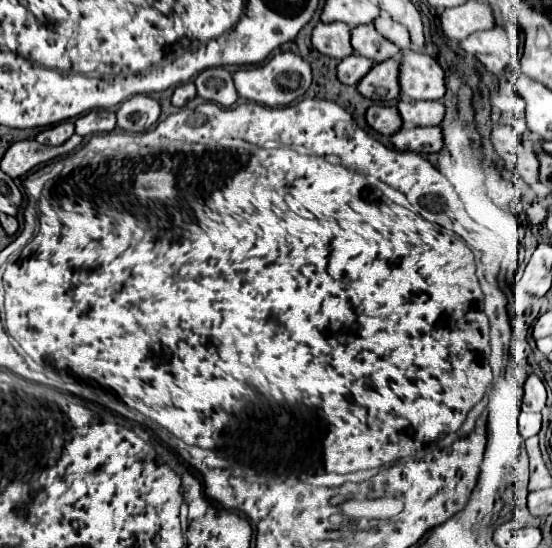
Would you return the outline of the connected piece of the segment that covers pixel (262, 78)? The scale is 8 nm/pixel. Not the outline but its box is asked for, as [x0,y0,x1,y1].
[232,51,312,107]

